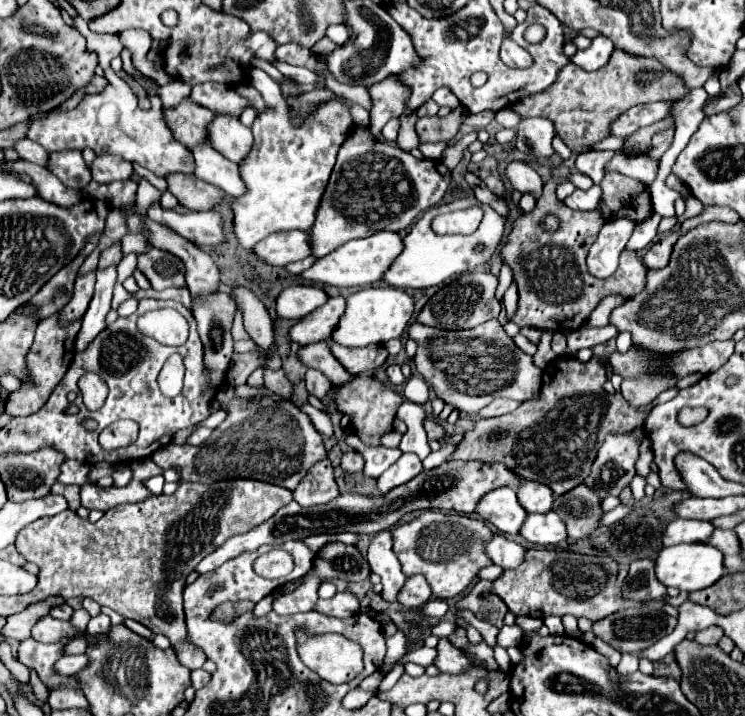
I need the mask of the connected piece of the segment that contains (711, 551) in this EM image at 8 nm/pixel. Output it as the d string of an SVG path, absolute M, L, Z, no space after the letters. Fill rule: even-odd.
M696 543L696 545L674 545L674 547L664 547L658 553L656 559L656 577L666 585L666 587L676 587L680 591L698 591L714 585L720 577L724 575L724 565L722 565L722 551L708 545L708 543Z

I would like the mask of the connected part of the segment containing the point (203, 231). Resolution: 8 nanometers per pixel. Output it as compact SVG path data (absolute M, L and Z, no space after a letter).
M152 203L148 209L148 217L172 227L192 243L206 247L206 245L220 245L226 241L224 227L222 227L222 215L216 211L190 211L190 213L176 213L166 211L160 207L160 203Z

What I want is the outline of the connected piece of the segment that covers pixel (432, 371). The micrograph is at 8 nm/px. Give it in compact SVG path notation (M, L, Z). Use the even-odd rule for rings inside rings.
M490 319L468 331L440 331L414 323L410 325L410 339L416 339L420 345L414 357L418 373L444 403L450 403L458 411L462 411L462 391L464 413L478 413L496 397L508 397L520 403L528 401L540 387L542 369L532 363L530 355L522 353L514 345L512 337L504 333L498 319Z

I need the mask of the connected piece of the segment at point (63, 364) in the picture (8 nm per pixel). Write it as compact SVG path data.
M50 315L48 319L38 323L36 339L28 351L28 369L30 369L30 381L22 383L22 387L14 393L10 393L6 403L6 413L16 415L32 415L36 413L50 397L54 387L62 381L64 373L68 371L68 365L74 359L74 339L80 331L80 319L76 321L62 321L60 315Z

